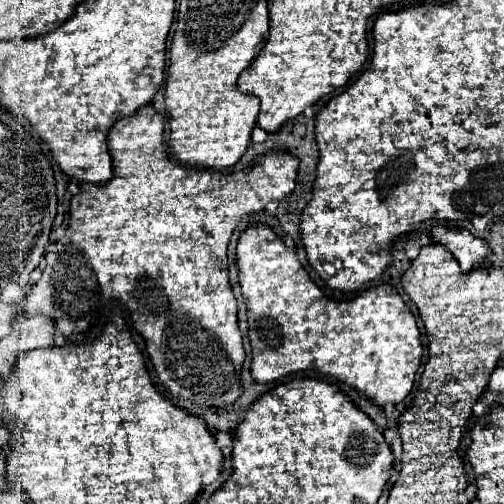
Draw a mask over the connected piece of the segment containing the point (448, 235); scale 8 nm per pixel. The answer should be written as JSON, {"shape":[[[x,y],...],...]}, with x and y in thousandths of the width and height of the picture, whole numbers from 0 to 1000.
{"shape":[[[859,446],[855,470],[863,482],[879,486],[887,498],[899,502],[919,542],[931,542],[946,526],[970,526],[966,478],[935,466],[927,454],[891,454],[879,446]]]}

